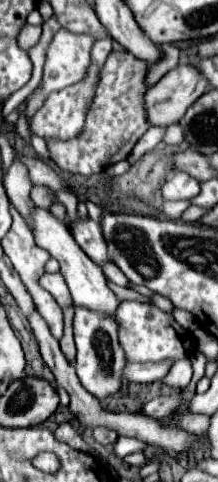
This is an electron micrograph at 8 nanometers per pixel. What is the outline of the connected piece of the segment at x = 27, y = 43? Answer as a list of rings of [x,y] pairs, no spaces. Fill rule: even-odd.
[[[25,25],[23,31],[21,31],[21,35],[19,35],[19,47],[25,49],[25,51],[31,49],[39,41],[41,32],[42,26]]]

